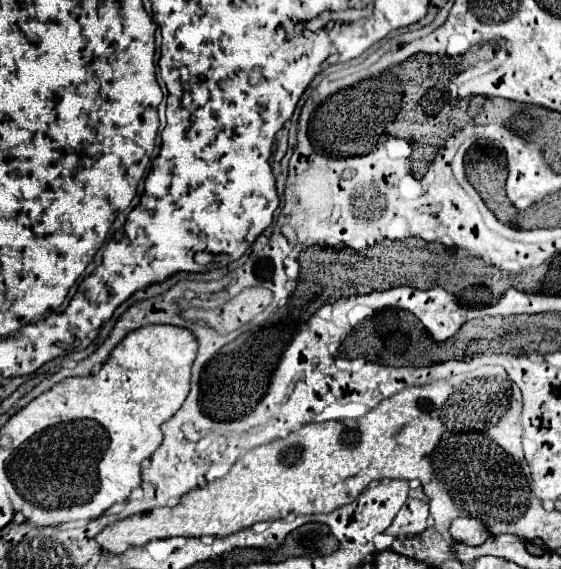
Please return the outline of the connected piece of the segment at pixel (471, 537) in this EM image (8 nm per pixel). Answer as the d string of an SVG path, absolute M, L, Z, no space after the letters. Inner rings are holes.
M473 517L455 519L449 531L455 541L473 545L473 547L481 545L490 536L490 532L481 519L473 519Z

